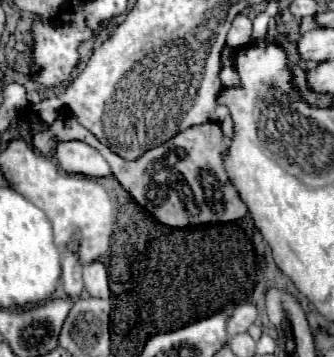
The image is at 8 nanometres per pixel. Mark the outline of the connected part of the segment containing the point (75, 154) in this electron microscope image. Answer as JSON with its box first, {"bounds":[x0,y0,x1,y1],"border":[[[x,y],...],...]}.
{"bounds":[55,142,111,178],"border":[[[59,142],[55,156],[59,166],[71,174],[83,174],[89,178],[103,178],[111,174],[105,158],[85,142]]]}

